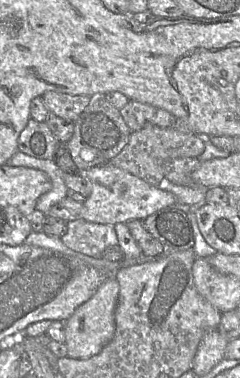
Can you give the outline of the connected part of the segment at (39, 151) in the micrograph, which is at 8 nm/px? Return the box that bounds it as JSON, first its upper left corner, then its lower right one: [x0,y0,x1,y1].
[18,117,59,160]

